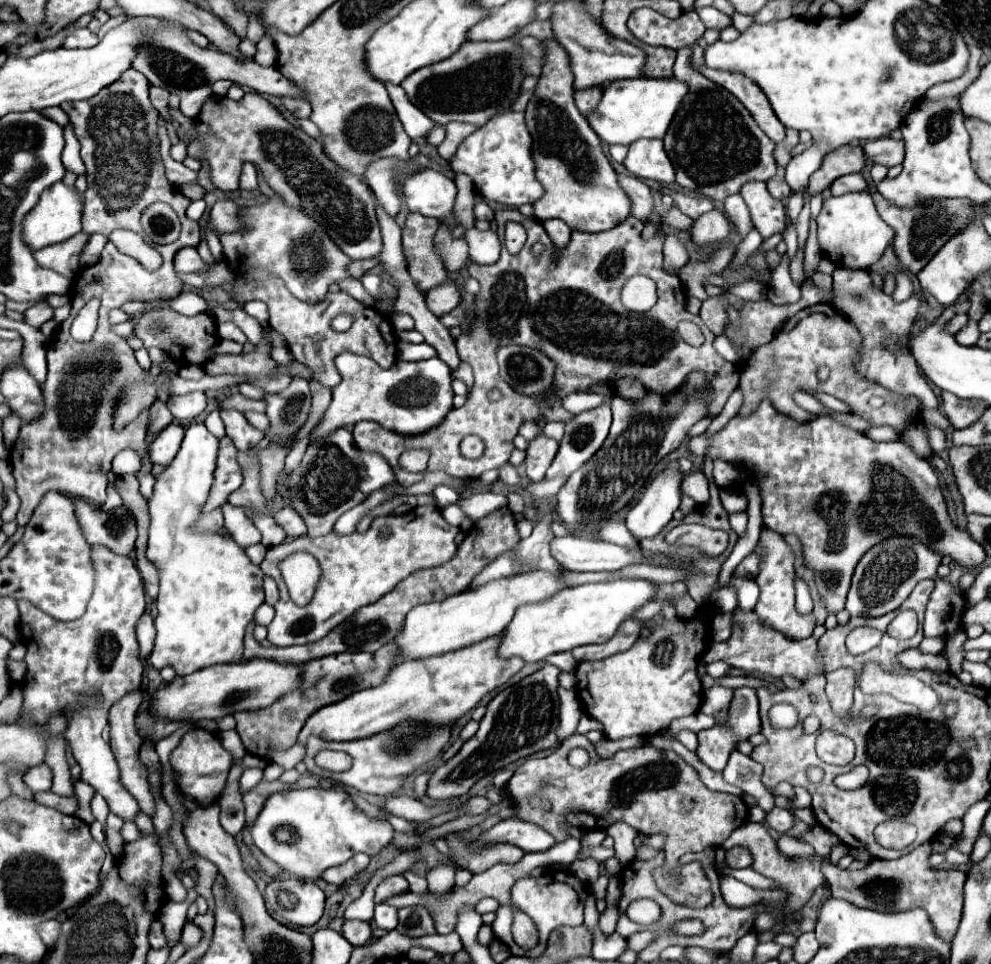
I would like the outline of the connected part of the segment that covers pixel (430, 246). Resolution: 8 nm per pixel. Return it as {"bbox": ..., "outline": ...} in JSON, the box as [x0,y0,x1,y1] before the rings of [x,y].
{"bbox":[402,213,446,293],"outline":[[[410,213],[406,219],[406,227],[402,229],[408,273],[422,293],[446,281],[446,267],[440,255],[436,255],[434,251],[436,231],[438,221],[420,213]]]}

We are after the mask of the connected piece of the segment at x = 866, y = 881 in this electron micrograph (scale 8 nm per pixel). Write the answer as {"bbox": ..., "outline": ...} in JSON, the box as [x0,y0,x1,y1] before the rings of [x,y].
{"bbox":[798,825,966,941],"outline":[[[816,825],[808,831],[804,831],[798,839],[812,845],[816,853],[826,857],[824,875],[830,885],[832,897],[846,899],[846,901],[854,903],[856,907],[874,909],[874,911],[882,911],[882,913],[890,913],[890,911],[900,913],[904,909],[924,909],[928,913],[936,933],[944,941],[954,939],[954,933],[958,931],[958,921],[962,917],[962,889],[966,883],[966,873],[960,869],[934,869],[930,865],[932,841],[918,845],[912,853],[908,853],[896,861],[874,859],[864,869],[858,869],[858,871],[846,869],[844,871],[840,867],[830,865],[830,861],[828,861],[828,853],[830,853],[832,845],[836,845],[836,841],[838,841],[838,837],[832,835],[828,829]]]}

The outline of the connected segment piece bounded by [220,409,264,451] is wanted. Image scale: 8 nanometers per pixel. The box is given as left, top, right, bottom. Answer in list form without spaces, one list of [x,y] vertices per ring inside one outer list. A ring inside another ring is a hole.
[[[232,409],[230,411],[220,411],[220,417],[226,425],[226,435],[234,441],[238,451],[252,449],[264,439],[264,433],[250,427],[240,411],[232,411]]]

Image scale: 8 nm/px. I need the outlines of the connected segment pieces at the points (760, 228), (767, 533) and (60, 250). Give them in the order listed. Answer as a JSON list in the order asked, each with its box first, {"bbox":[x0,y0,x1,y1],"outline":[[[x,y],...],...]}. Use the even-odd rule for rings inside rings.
[{"bbox":[740,181,788,237],"outline":[[[750,181],[746,185],[742,185],[740,195],[744,197],[748,209],[750,209],[750,219],[754,229],[764,237],[772,237],[776,233],[784,233],[786,225],[788,225],[788,215],[786,215],[786,207],[782,201],[774,199],[768,189],[766,183],[762,181]]]},{"bbox":[754,525,814,641],"outline":[[[762,525],[760,531],[760,539],[758,539],[758,551],[760,551],[760,571],[754,577],[754,581],[760,587],[760,599],[754,607],[754,613],[758,615],[758,619],[764,625],[770,625],[774,629],[778,629],[784,637],[790,637],[794,641],[806,639],[812,635],[814,625],[814,615],[798,615],[794,609],[794,557],[790,547],[784,543],[782,535],[778,535],[776,531],[768,529]]]},{"bbox":[34,233,88,279],"outline":[[[78,233],[76,237],[70,237],[62,243],[34,251],[34,259],[40,267],[52,269],[52,271],[56,271],[68,279],[74,279],[74,273],[80,269],[78,255],[80,255],[86,239],[88,239],[88,235]]]}]

